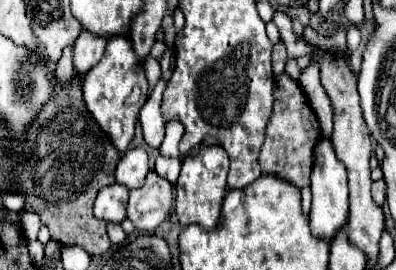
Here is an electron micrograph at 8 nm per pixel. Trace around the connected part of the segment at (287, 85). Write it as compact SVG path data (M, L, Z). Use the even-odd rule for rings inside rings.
M286 72L274 76L274 108L266 128L266 140L260 152L260 166L264 174L274 174L296 188L310 186L310 174L314 164L314 148L322 138L320 122L304 96L300 84Z

